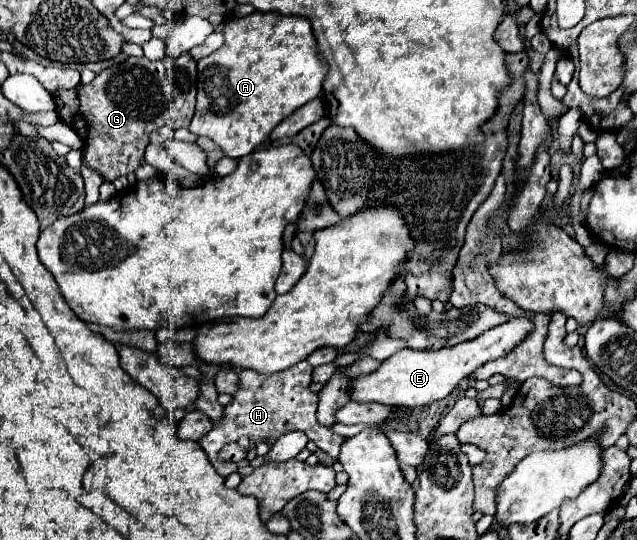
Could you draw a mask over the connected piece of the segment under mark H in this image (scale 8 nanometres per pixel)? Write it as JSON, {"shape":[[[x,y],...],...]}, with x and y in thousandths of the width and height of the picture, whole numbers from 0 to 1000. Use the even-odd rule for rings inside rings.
{"shape":[[[474,667],[465,678],[433,689],[433,693],[408,693],[402,685],[380,685],[377,689],[377,715],[370,730],[364,733],[364,744],[352,756],[352,770],[336,785],[327,807],[320,807],[311,822],[320,830],[320,837],[330,848],[330,859],[339,867],[339,874],[355,885],[370,870],[367,856],[349,856],[342,852],[342,837],[352,822],[370,819],[378,807],[389,807],[396,819],[421,819],[424,826],[446,807],[449,800],[462,796],[477,796],[484,815],[496,819],[502,833],[509,833],[515,844],[531,844],[537,807],[524,804],[518,793],[505,789],[496,778],[496,744],[499,733],[487,726],[487,707],[490,707],[490,678]]]}

